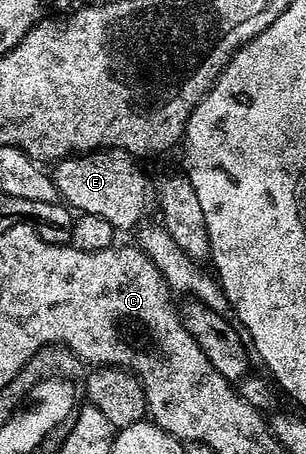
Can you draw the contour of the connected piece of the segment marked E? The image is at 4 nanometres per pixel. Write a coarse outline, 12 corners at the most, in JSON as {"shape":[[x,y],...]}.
{"shape":[[100,149],[54,162],[58,196],[123,231],[147,201],[136,158]]}

